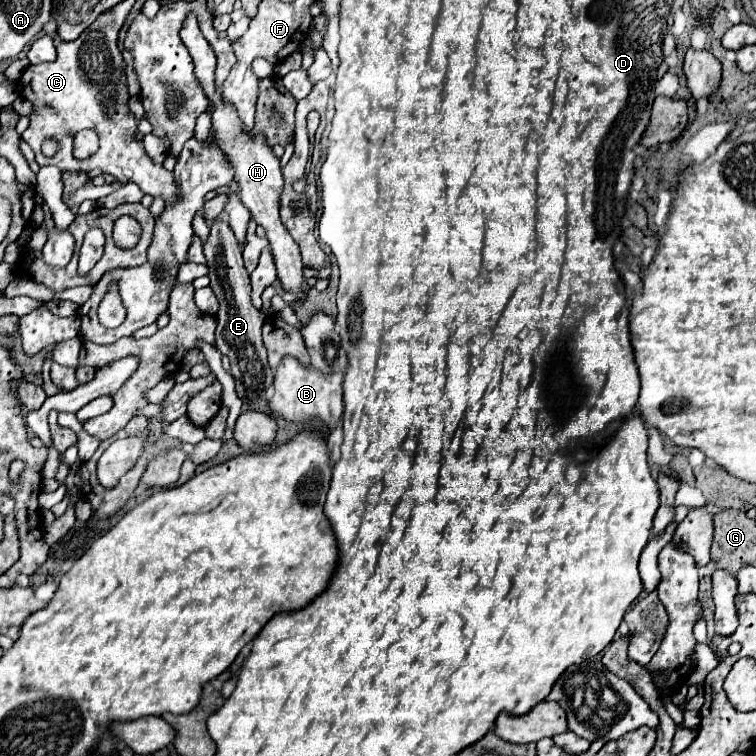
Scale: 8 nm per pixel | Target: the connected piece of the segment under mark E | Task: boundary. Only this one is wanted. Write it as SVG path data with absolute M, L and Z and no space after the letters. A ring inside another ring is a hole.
M223 218L215 220L211 226L209 240L205 242L205 256L207 256L211 288L221 304L219 312L217 312L215 346L221 354L229 356L231 374L237 382L235 392L249 406L251 402L257 402L267 394L275 374L267 362L267 350L261 340L261 326L265 322L265 316L251 302L251 284L249 284L249 274L243 266L241 248L237 244L233 230L229 228L229 224Z

